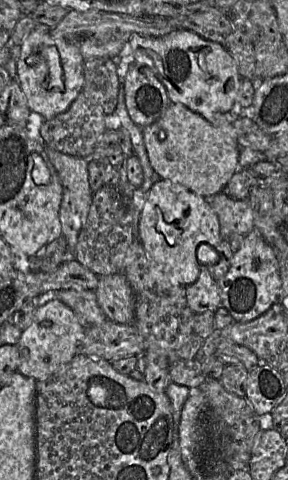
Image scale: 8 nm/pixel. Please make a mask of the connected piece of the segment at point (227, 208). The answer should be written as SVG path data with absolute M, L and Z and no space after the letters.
M225 191L211 197L211 207L217 215L222 240L233 233L246 235L254 229L253 211L247 199L236 200Z

